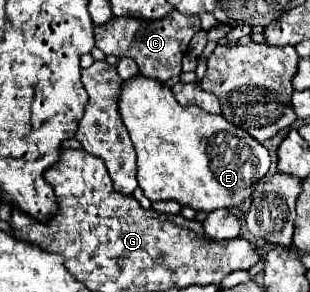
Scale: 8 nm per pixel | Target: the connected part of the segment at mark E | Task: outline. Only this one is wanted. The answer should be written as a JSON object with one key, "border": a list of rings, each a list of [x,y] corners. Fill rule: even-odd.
{"border":[[[136,76],[122,86],[120,114],[130,134],[134,150],[138,154],[138,184],[150,202],[176,200],[182,206],[190,206],[196,212],[212,212],[216,208],[240,206],[254,190],[256,182],[264,178],[270,168],[270,154],[242,128],[230,124],[220,114],[206,114],[198,106],[182,108],[168,86],[144,76]]]}

